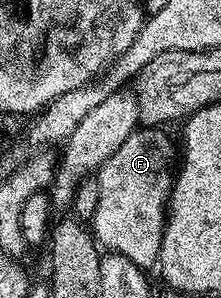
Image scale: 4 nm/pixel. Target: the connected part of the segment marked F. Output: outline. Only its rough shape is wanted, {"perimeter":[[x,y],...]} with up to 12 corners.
{"perimeter":[[141,126],[98,168],[91,230],[160,261],[175,144]]}

